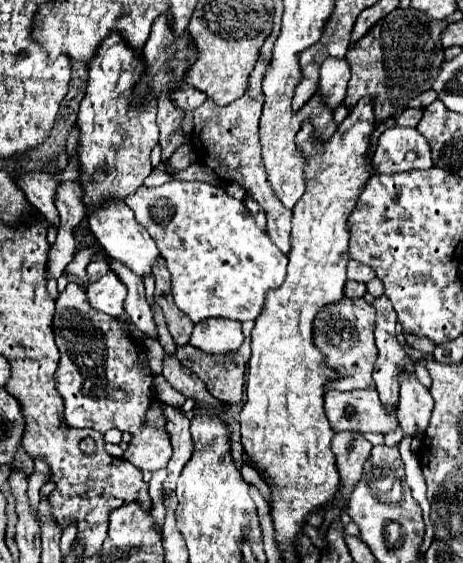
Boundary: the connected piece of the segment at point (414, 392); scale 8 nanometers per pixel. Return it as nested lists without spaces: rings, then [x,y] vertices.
[[[404,376],[400,380],[400,402],[398,402],[398,420],[404,436],[424,436],[430,420],[434,400],[416,376]]]

